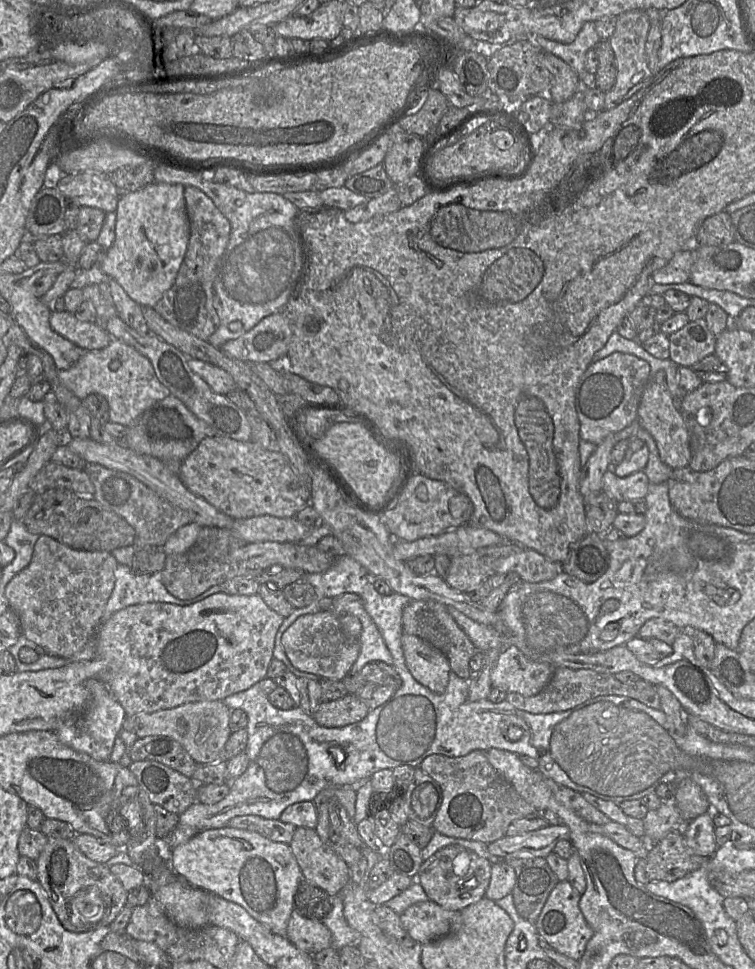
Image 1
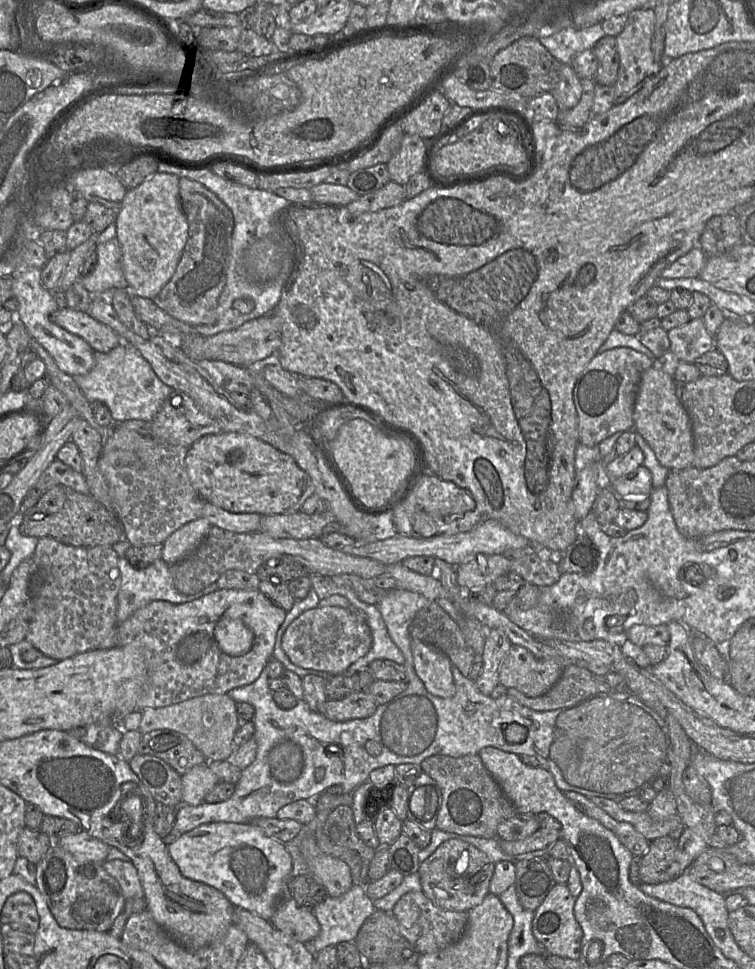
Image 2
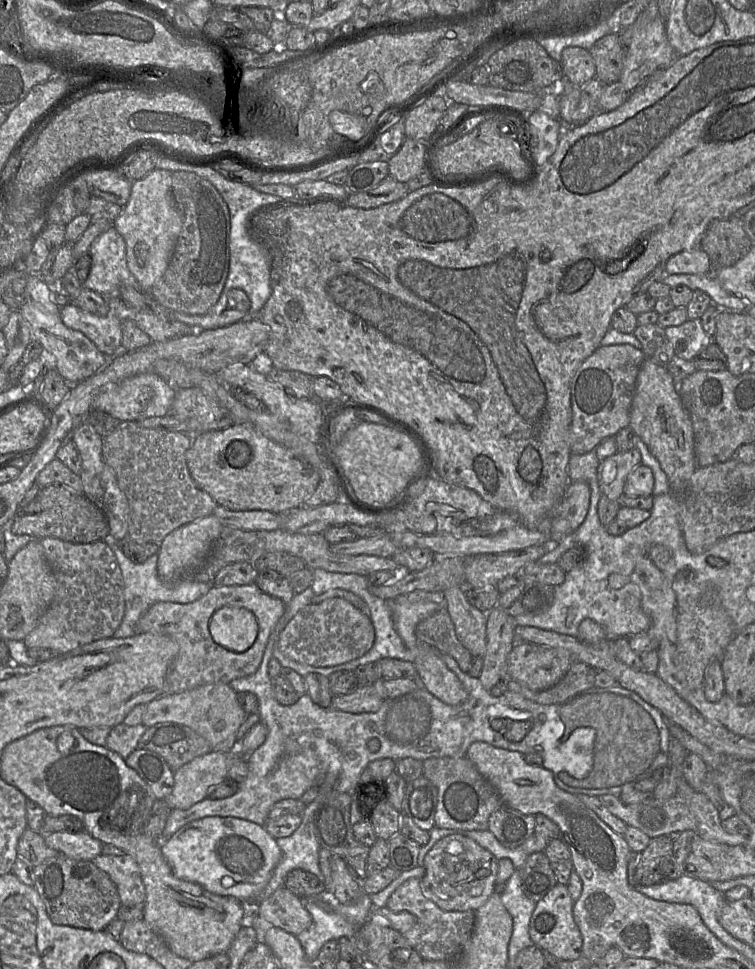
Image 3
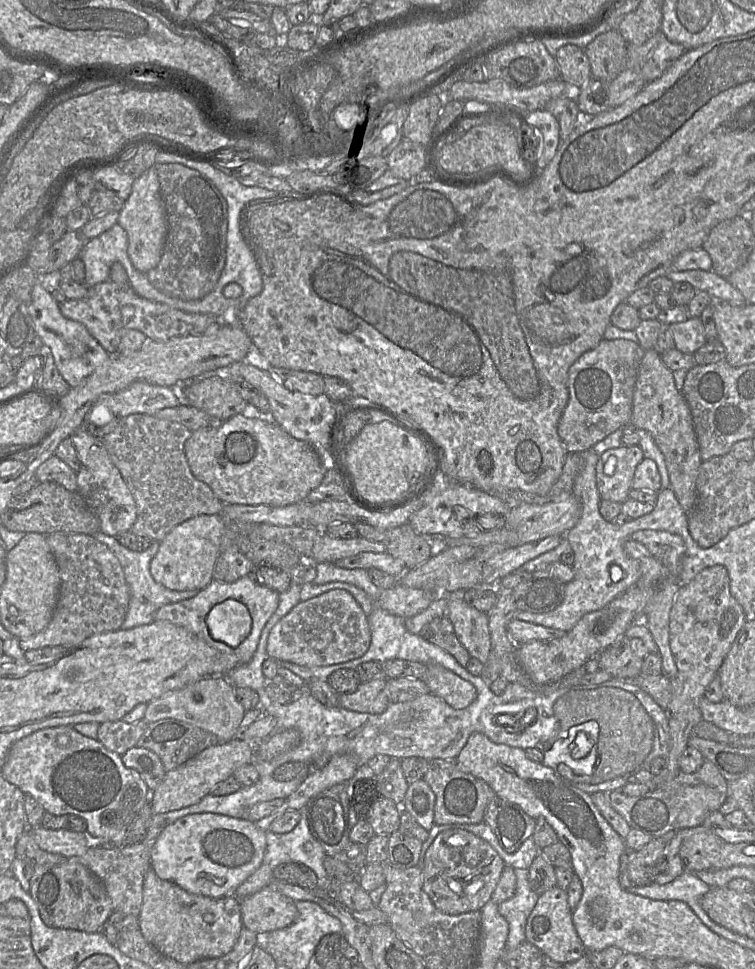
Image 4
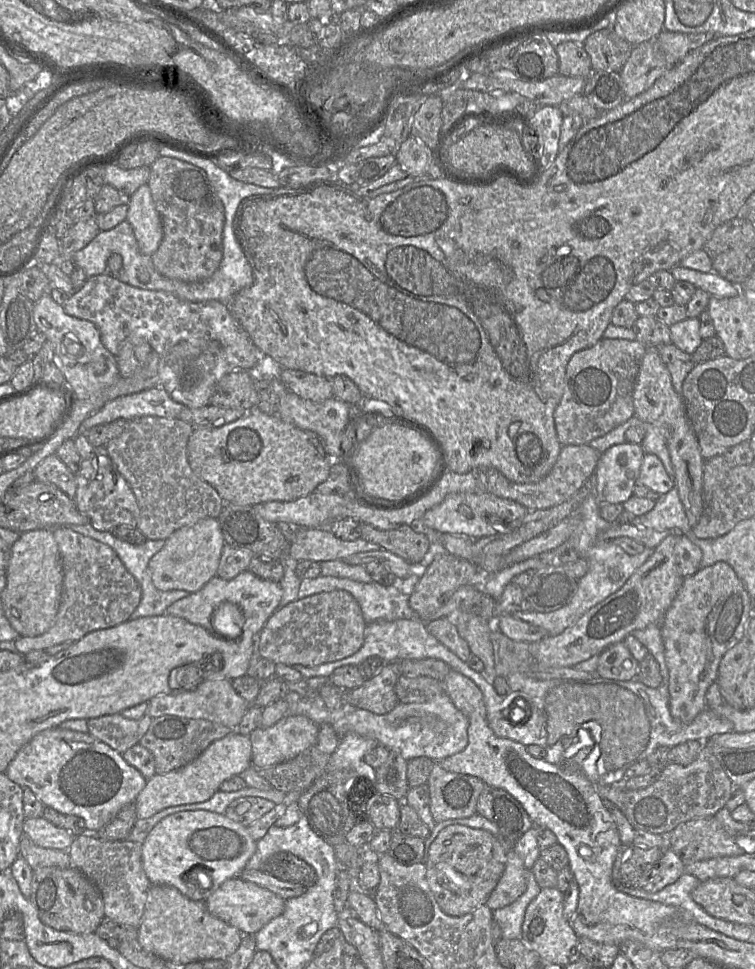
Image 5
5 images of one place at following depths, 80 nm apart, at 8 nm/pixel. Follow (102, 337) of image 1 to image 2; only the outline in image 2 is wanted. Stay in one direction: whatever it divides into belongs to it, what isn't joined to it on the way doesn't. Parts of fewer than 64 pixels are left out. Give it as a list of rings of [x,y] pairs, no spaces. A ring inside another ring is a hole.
[[[70,307],[59,308],[52,315],[52,320],[68,332],[83,338],[95,352],[110,352],[122,342],[114,330],[87,312]]]

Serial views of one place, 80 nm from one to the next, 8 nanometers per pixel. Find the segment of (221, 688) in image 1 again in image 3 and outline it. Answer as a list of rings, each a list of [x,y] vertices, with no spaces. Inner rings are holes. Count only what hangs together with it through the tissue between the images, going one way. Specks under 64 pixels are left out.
[[[256,583],[242,586],[213,586],[197,600],[181,604],[157,602],[138,620],[135,634],[159,633],[169,636],[179,646],[179,652],[165,676],[162,695],[182,693],[207,684],[228,684],[237,678],[254,674],[263,659],[270,634],[283,616],[286,605],[278,598],[263,592]],[[224,606],[241,607],[251,611],[258,624],[254,644],[243,653],[235,653],[216,644],[209,631],[214,612]]]

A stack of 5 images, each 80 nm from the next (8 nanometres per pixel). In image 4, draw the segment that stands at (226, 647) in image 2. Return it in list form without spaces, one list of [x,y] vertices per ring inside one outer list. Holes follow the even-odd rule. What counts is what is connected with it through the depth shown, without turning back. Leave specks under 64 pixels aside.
[[[233,599],[216,604],[207,615],[206,622],[212,638],[232,648],[237,648],[252,628],[248,608]]]

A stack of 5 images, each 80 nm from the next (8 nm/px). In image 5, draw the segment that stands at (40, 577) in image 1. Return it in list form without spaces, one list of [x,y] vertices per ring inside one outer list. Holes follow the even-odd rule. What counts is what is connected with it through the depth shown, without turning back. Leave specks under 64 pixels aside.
[[[56,527],[53,529],[53,532],[55,541],[58,545],[64,576],[61,603],[58,609],[58,614],[55,622],[44,634],[35,637],[20,636],[18,639],[14,641],[17,652],[20,653],[21,655],[25,655],[31,651],[47,649],[65,642],[74,643],[90,632],[100,629],[111,628],[121,623],[124,623],[125,621],[129,620],[131,614],[135,611],[141,600],[142,590],[140,584],[136,581],[133,575],[129,573],[129,571],[126,569],[126,567],[124,566],[116,552],[111,547],[91,537],[75,532],[71,530],[69,527]]]

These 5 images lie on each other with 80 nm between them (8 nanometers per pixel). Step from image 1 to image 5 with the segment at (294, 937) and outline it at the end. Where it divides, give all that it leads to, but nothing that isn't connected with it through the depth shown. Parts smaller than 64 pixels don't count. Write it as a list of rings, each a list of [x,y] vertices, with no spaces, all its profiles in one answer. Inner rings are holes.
[[[239,876],[224,881],[204,902],[213,916],[235,927],[243,935],[254,935],[272,919],[281,915],[285,907],[284,899]]]

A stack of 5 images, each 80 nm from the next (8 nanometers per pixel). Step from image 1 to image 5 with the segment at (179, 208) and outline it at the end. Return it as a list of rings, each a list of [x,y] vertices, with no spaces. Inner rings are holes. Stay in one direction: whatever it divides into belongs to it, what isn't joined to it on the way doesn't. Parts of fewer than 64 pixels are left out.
[[[147,184],[130,196],[126,220],[133,228],[140,252],[152,256],[163,239],[163,225]]]

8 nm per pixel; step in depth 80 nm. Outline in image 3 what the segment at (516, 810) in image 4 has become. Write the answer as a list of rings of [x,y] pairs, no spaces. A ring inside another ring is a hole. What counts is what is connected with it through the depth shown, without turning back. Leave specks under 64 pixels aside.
[[[503,804],[490,815],[488,829],[504,847],[514,849],[534,833],[535,824],[535,815],[524,814]]]

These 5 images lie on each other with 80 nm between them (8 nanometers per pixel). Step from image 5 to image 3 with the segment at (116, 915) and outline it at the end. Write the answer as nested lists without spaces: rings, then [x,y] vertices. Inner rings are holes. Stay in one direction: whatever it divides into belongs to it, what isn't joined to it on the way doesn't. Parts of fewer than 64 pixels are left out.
[[[100,854],[92,861],[107,873],[117,887],[121,905],[134,907],[144,905],[145,887],[140,867],[129,854],[121,856]]]

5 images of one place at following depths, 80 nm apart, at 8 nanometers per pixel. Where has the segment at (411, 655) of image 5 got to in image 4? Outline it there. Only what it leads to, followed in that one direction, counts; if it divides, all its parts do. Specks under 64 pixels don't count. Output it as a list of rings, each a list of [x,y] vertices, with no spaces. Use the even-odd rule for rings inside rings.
[[[375,604],[372,612],[368,616],[370,630],[371,630],[371,644],[367,652],[356,659],[333,664],[330,666],[321,666],[321,667],[307,667],[294,664],[288,661],[279,660],[277,663],[279,666],[289,669],[294,672],[296,675],[300,676],[307,683],[312,678],[317,678],[320,680],[328,681],[329,676],[339,670],[339,669],[356,669],[360,664],[370,661],[378,661],[385,663],[389,660],[402,659],[414,662],[420,662],[423,664],[439,664],[446,669],[454,672],[456,675],[460,675],[460,672],[463,674],[466,670],[470,676],[474,678],[482,678],[482,676],[472,675],[467,668],[461,666],[457,660],[448,652],[442,648],[428,642],[422,638],[419,634],[410,633],[405,626],[405,618],[399,617],[397,615],[391,614],[390,612],[380,608]]]

